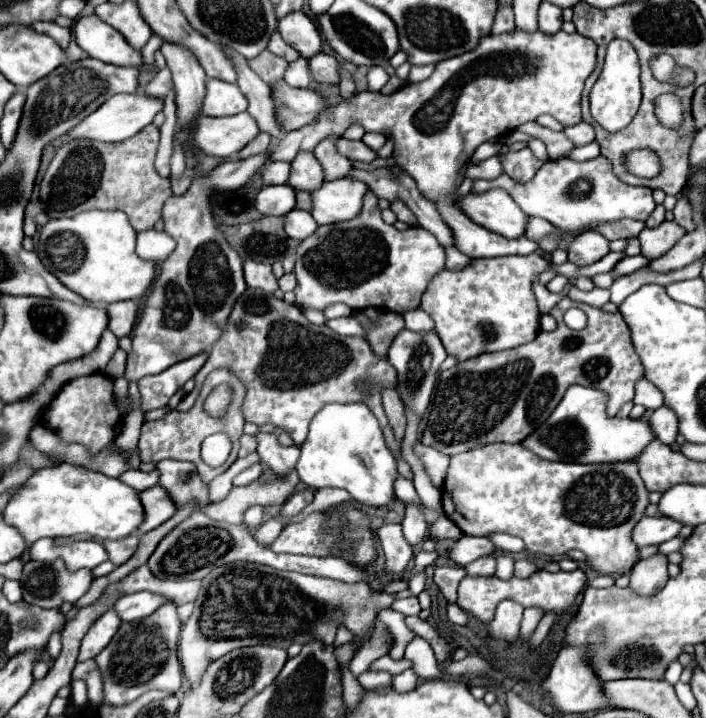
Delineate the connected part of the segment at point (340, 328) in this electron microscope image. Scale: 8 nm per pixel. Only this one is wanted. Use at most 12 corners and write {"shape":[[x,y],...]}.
{"shape":[[353,316],[331,319],[327,326],[339,336],[363,336]]}

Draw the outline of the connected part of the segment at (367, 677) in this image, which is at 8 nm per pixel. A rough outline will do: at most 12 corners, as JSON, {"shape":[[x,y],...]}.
{"shape":[[367,670],[359,682],[367,690],[391,684],[389,672]]}

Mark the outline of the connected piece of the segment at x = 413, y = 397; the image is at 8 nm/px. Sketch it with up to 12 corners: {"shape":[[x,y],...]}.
{"shape":[[401,330],[387,360],[419,420],[447,352],[435,332]]}

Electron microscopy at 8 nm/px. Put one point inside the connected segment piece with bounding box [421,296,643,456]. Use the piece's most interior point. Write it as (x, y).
(602, 356)

